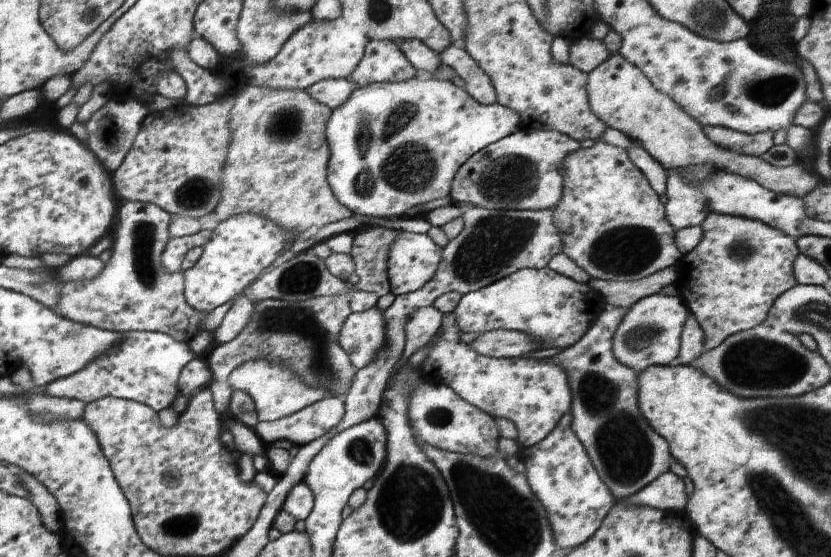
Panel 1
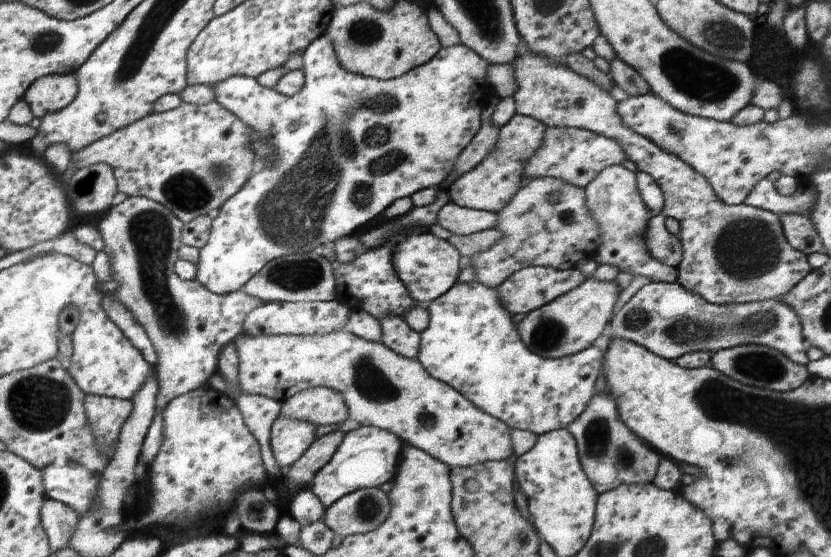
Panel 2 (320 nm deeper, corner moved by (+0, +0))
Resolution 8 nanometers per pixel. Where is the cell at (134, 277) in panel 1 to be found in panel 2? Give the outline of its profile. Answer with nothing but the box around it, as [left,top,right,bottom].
[98,196,264,414]

